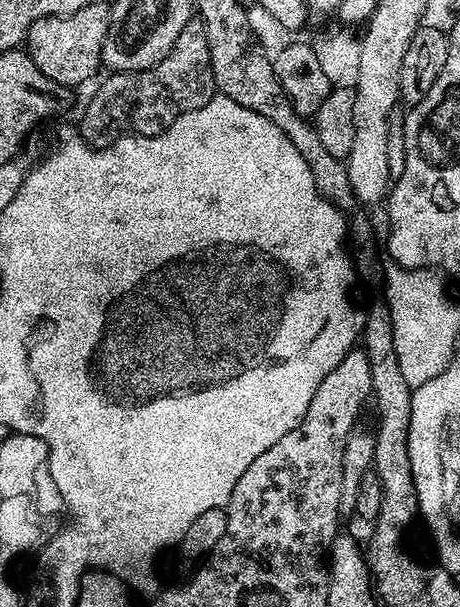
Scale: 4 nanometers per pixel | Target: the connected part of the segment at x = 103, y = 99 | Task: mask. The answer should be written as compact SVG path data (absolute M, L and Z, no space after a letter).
M191 17L180 29L180 37L176 37L176 45L156 66L147 71L116 71L107 74L107 79L98 87L98 92L90 99L86 107L86 116L82 119L81 138L93 140L94 127L107 127L110 131L129 133L132 135L159 135L168 130L184 113L192 109L200 109L200 105L208 105L208 101L214 98L216 88L214 86L214 74L212 73L212 57L208 53L208 33L204 29L204 21L200 17Z

